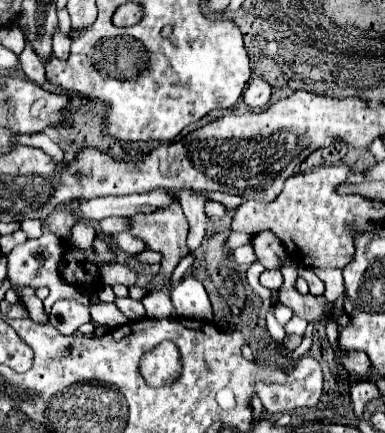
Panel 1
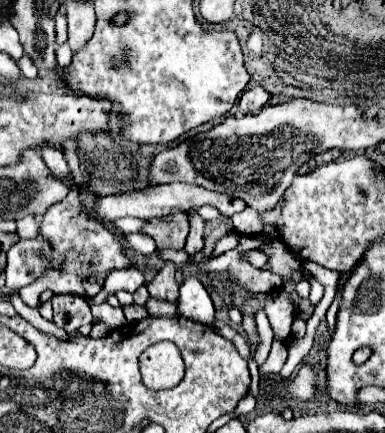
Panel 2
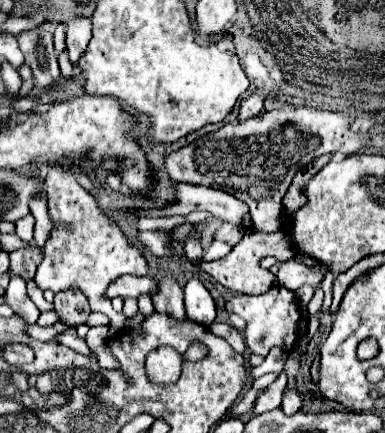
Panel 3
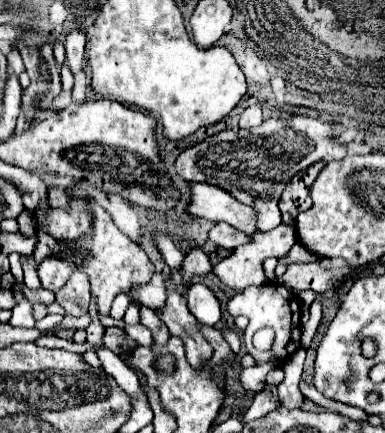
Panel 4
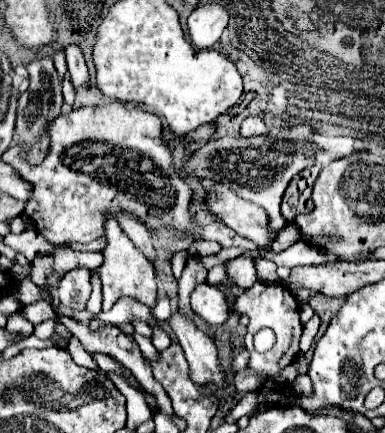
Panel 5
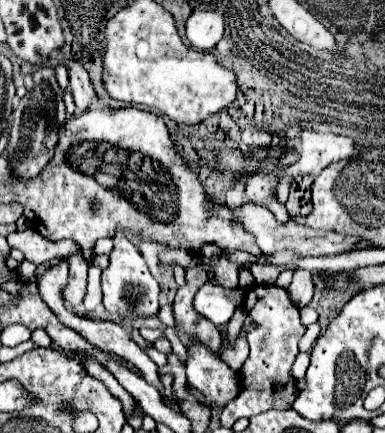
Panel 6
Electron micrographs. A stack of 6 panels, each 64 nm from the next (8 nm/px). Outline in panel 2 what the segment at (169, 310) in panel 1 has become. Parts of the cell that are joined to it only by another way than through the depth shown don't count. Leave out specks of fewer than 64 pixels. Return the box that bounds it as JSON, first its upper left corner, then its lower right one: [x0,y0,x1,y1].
[146,297,177,316]

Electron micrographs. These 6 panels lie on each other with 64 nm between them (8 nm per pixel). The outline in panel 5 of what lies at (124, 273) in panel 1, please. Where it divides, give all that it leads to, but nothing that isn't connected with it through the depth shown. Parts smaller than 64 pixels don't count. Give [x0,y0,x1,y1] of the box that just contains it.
[150,296,172,320]

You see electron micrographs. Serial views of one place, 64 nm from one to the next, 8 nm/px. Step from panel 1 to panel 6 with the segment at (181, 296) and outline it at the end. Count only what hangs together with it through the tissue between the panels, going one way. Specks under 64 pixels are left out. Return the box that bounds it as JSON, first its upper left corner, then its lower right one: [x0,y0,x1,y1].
[194,282,244,326]

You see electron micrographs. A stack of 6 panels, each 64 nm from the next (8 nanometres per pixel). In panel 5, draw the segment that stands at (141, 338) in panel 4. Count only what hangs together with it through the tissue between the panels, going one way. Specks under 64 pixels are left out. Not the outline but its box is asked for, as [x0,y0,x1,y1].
[134,334,158,360]

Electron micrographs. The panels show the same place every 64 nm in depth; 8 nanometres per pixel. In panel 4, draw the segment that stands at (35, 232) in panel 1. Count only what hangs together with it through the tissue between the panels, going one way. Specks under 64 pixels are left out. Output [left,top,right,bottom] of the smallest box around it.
[18,210,36,236]

